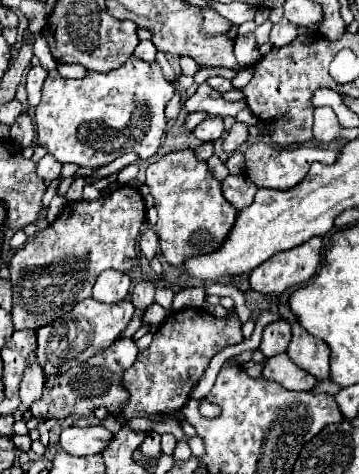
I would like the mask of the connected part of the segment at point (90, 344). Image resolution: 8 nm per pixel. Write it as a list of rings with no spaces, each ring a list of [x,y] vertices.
[[[93,297],[83,299],[63,319],[57,319],[55,323],[37,329],[37,343],[39,343],[37,361],[39,361],[41,369],[49,375],[57,375],[61,371],[67,371],[73,365],[87,361],[89,357],[93,357],[97,353],[105,351],[127,329],[129,321],[133,317],[133,311],[135,311],[135,307],[127,299],[123,299],[119,303],[111,303],[111,305],[99,303]]]

